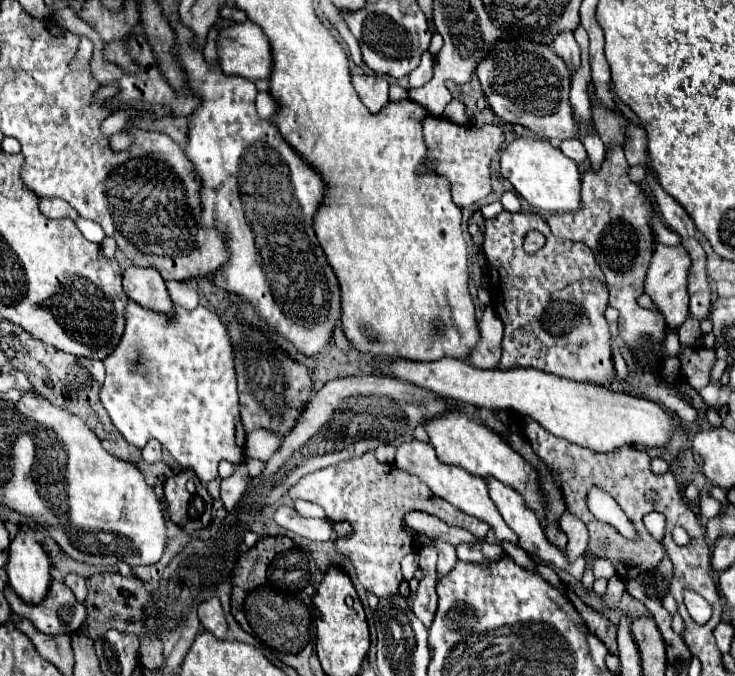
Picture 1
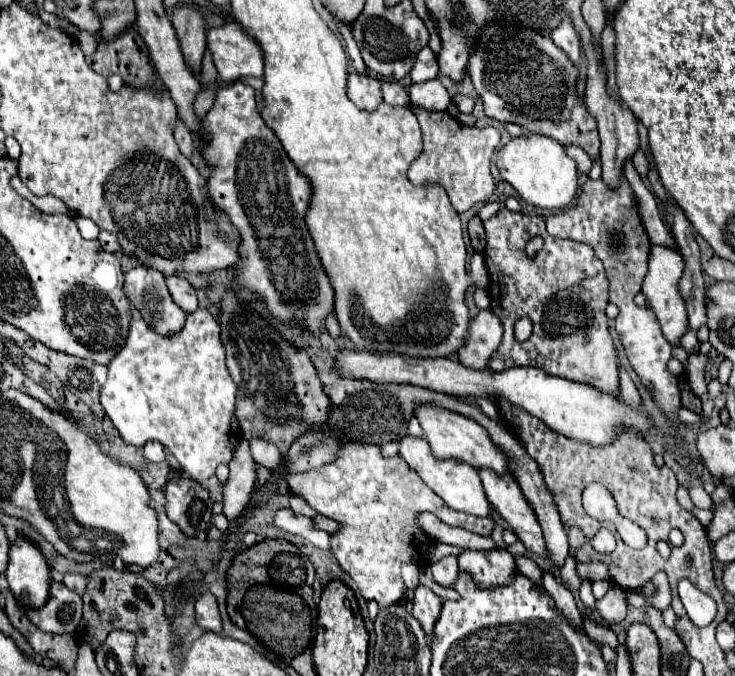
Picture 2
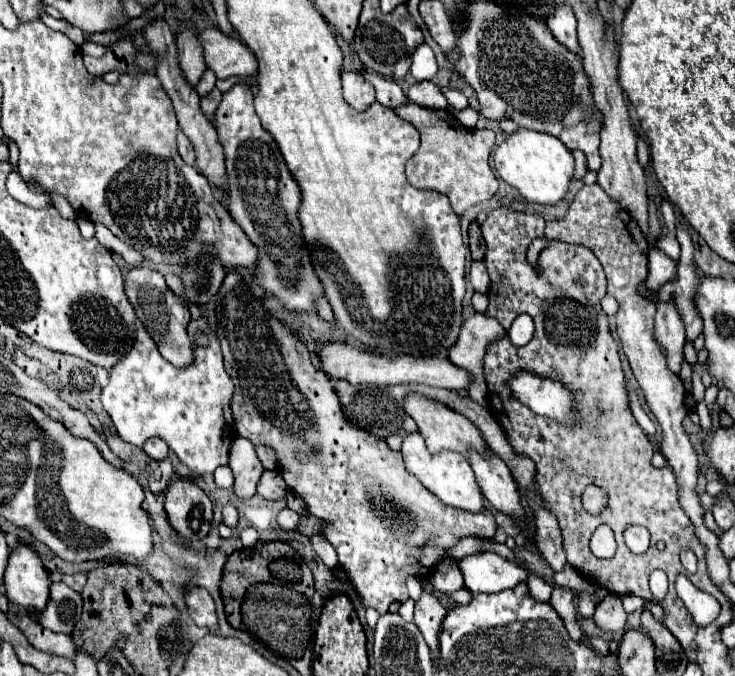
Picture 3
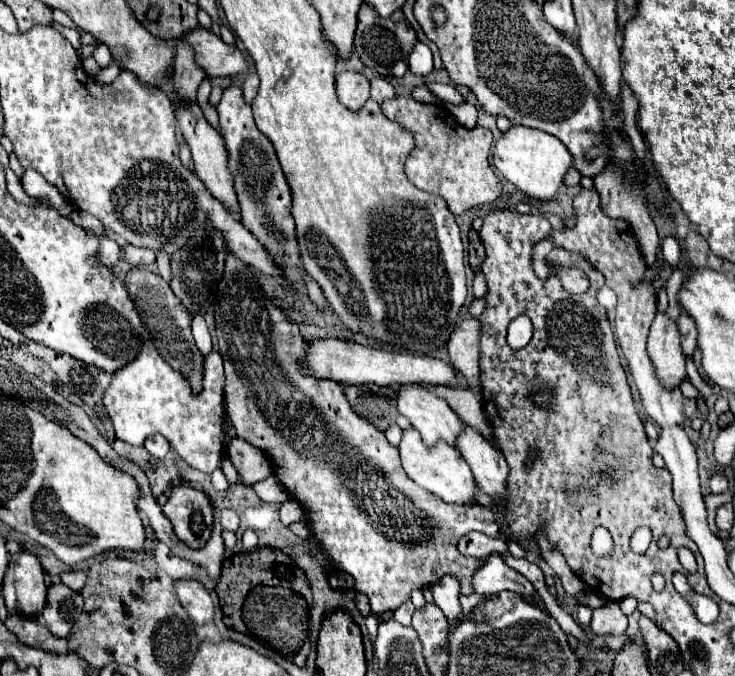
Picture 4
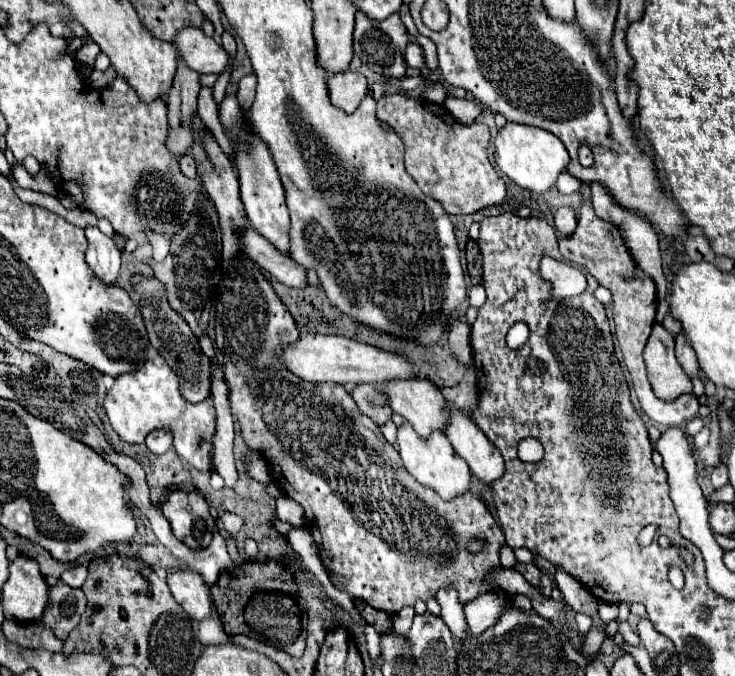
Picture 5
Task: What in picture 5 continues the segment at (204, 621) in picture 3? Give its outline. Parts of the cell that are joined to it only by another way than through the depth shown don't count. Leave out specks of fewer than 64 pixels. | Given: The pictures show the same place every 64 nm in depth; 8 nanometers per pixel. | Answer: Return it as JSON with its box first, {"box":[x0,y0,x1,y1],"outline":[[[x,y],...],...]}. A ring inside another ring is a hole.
{"box":[168,568,212,620],"outline":[[[168,568],[168,586],[176,602],[184,608],[184,612],[194,620],[204,620],[210,616],[212,598],[206,582],[194,570]]]}

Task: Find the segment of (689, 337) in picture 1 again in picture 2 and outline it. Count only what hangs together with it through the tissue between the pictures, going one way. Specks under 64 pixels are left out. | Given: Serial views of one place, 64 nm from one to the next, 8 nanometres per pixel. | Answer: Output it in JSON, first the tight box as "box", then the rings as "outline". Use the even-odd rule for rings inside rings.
{"box":[680,328,700,354],"outline":[[[688,328],[680,340],[680,346],[692,354],[692,352],[698,352],[700,350],[700,342],[698,342],[698,336],[696,336],[696,330],[694,328]]]}

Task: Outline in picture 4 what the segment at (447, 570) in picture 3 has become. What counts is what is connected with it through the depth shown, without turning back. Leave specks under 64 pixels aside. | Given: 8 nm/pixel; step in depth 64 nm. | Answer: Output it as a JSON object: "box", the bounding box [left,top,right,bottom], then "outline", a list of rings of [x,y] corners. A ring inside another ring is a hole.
{"box":[432,574,462,622],"outline":[[[444,574],[434,586],[432,586],[432,594],[434,594],[434,602],[444,610],[448,622],[456,622],[456,618],[460,618],[462,608],[458,602],[460,596],[460,582],[458,578],[454,578],[452,574]]]}

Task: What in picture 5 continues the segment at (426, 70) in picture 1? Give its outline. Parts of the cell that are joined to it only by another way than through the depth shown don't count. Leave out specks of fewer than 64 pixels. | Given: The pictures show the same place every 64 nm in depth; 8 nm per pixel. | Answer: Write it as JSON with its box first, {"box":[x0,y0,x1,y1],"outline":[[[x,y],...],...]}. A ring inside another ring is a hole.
{"box":[406,44,426,70],"outline":[[[408,44],[406,48],[406,62],[410,68],[416,68],[420,70],[424,64],[426,64],[426,56],[424,56],[424,50],[418,46],[418,44]]]}

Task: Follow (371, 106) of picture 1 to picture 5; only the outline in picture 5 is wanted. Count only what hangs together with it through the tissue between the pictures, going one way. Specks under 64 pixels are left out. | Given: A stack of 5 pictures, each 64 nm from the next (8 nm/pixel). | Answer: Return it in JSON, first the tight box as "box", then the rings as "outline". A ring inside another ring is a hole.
{"box":[328,70,368,114],"outline":[[[350,70],[340,74],[328,74],[328,90],[332,104],[340,106],[344,112],[350,114],[368,94],[368,82],[364,74],[356,74]]]}

